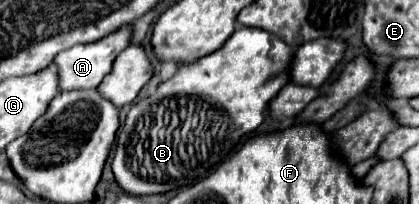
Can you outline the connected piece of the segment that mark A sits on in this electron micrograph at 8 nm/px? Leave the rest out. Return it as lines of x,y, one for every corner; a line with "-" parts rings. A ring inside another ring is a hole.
122,28
120,32
114,32
112,36
106,36
104,40
92,42
92,44
78,44
64,52
60,52
54,58
54,64
58,68
58,86
60,90
90,90
96,88
102,78
108,74
114,58
130,44
130,28

